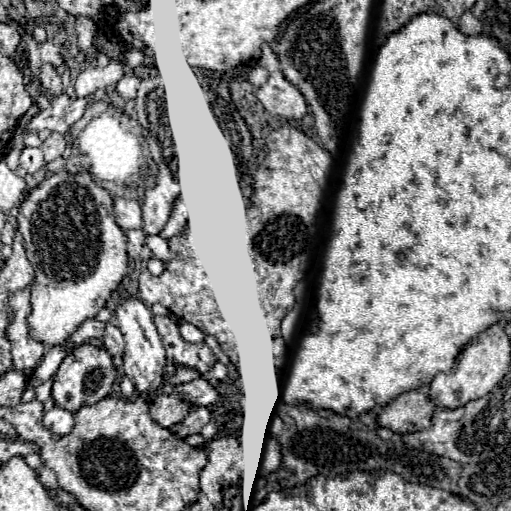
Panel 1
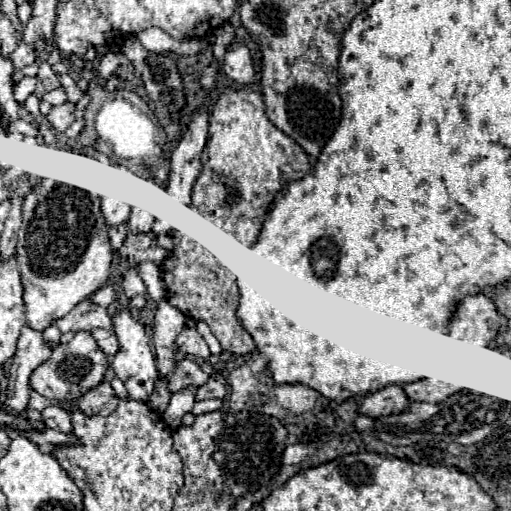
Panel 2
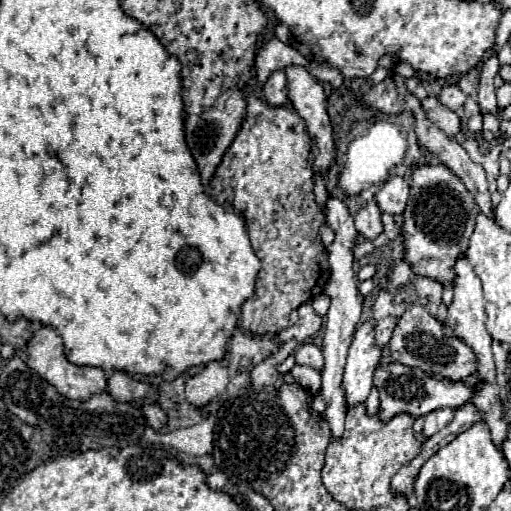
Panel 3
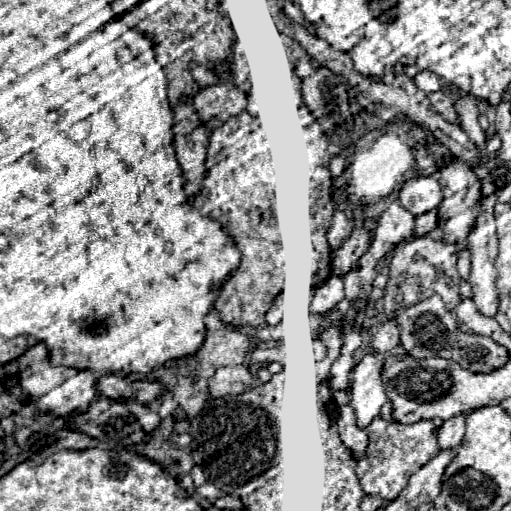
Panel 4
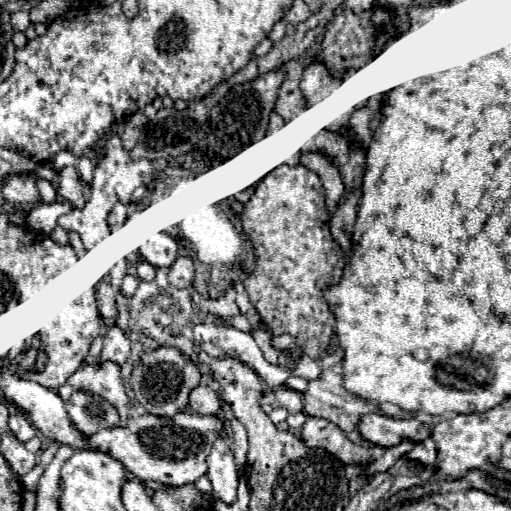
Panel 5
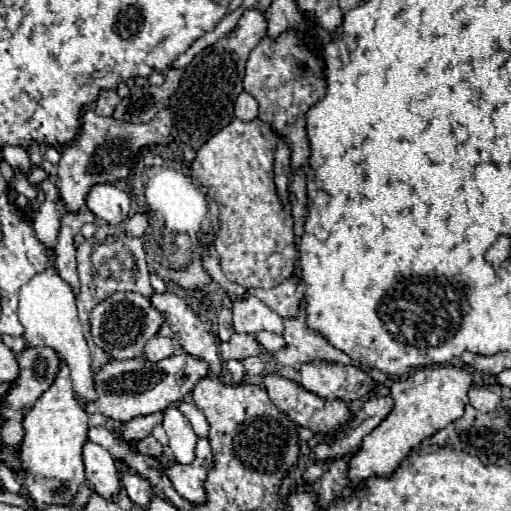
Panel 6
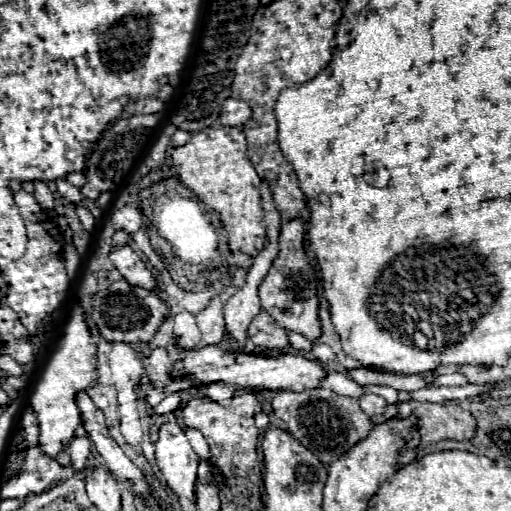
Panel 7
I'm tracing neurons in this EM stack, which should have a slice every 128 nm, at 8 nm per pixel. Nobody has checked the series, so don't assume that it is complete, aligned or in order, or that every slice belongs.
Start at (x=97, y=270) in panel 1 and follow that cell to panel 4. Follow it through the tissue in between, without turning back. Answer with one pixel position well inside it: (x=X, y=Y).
(x=461, y=191)

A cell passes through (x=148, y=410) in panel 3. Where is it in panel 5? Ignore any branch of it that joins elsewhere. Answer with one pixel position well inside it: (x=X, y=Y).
(x=393, y=455)

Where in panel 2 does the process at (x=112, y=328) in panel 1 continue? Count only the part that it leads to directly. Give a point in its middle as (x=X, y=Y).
(x=109, y=343)

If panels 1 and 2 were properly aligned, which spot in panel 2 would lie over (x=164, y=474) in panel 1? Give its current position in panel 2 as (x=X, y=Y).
(x=152, y=457)

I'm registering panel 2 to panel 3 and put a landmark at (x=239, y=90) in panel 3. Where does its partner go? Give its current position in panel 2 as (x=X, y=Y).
(x=278, y=74)

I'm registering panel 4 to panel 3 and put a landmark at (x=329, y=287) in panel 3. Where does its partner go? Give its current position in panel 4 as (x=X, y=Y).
(x=341, y=285)

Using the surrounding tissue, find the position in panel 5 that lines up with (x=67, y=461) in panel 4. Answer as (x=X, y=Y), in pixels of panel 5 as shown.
(x=466, y=502)

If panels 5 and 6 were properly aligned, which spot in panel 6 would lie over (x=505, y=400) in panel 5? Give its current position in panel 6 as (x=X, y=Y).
(x=461, y=350)

